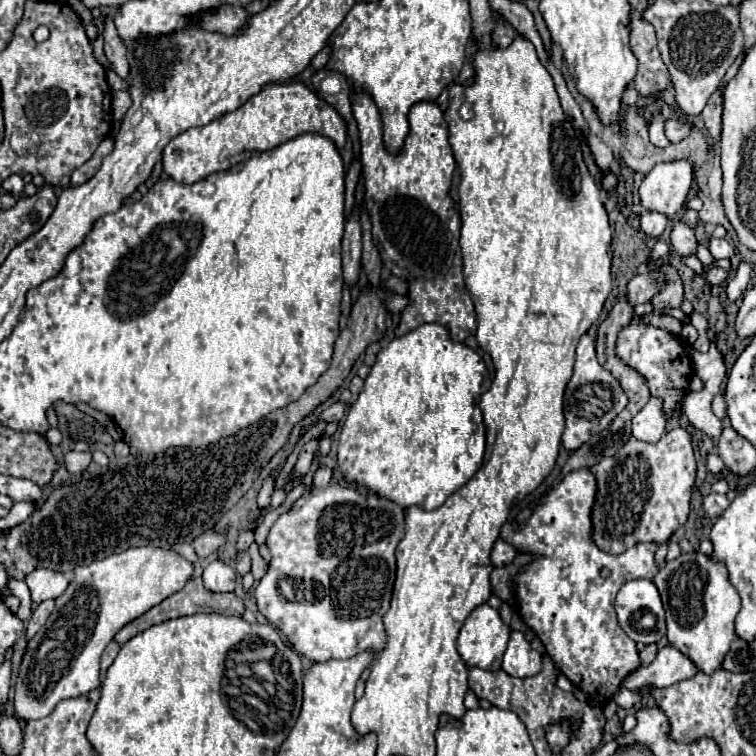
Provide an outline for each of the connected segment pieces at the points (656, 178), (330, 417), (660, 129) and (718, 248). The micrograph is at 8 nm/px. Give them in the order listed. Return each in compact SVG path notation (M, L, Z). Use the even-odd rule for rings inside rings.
M688 160L656 164L640 184L642 206L674 218L684 208L692 178L694 168Z
M336 402L332 404L328 410L324 410L322 414L319 415L318 420L324 420L324 422L340 422L346 414L346 410L350 408L350 402Z
M654 116L650 122L650 142L658 148L666 148L670 142L664 136L664 120L662 116Z
M710 238L708 248L714 258L732 258L734 256L734 248L726 238Z

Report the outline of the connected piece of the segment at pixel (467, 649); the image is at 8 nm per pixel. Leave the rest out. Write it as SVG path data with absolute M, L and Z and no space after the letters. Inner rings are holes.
M480 604L468 614L456 646L468 666L498 670L508 638L510 626L502 622L500 612L488 604Z

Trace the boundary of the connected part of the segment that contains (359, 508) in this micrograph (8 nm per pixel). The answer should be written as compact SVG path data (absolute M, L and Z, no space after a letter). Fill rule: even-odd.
M320 466L314 476L312 476L312 486L310 490L306 490L288 512L280 514L276 524L270 528L270 534L266 538L266 546L272 554L272 560L269 563L269 569L266 575L258 582L255 588L254 596L256 598L256 606L260 610L260 614L264 614L292 644L294 650L298 650L302 656L310 658L312 662L328 662L332 660L342 660L342 658L352 658L360 652L370 650L374 654L374 660L380 656L380 652L386 646L386 632L382 626L382 616L386 614L386 610L390 608L390 594L392 594L392 586L394 586L394 574L396 574L396 564L394 564L394 550L396 544L404 538L404 518L406 518L406 510L402 506L398 506L396 502L388 500L388 498L380 498L378 494L364 494L352 486L340 486L334 482L334 472L328 466Z

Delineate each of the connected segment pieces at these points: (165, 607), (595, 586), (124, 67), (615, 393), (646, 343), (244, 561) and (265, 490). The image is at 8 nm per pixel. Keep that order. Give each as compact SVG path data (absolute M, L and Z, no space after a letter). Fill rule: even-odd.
M190 578L186 582L186 586L172 594L170 598L166 598L164 602L160 602L158 606L150 608L148 612L144 612L140 618L132 620L130 624L126 624L124 628L120 628L120 632L116 632L114 636L114 642L118 642L120 646L124 642L128 642L132 636L136 636L138 632L154 626L154 624L160 624L164 620L170 620L170 618L178 618L178 616L188 616L188 614L196 614L196 612L218 612L218 614L230 614L230 616L242 616L244 614L244 602L234 594L234 592L226 592L226 594L216 594L216 592L210 592L204 588L202 584L202 578Z
M590 470L572 472L564 476L558 484L554 484L554 488L546 494L542 504L536 506L526 524L516 526L512 522L506 522L500 538L510 542L516 550L538 554L538 560L528 564L514 578L514 592L522 620L538 634L538 638L546 646L548 656L562 670L562 674L572 684L582 688L592 700L592 704L604 706L608 698L618 690L622 680L640 666L636 642L626 638L626 634L622 634L622 628L614 618L614 594L618 592L618 586L622 586L622 582L630 578L654 578L658 566L654 562L656 544L636 544L620 556L600 552L594 546L594 542L590 540L590 510L594 504L594 494L596 494L596 478L590 474ZM602 568L610 570L608 578L600 576Z
M108 18L104 22L104 54L110 62L110 68L122 78L128 78L128 48L122 42L122 38L118 36L118 30L114 26L114 22Z
M584 334L576 348L576 364L574 374L566 386L564 394L564 418L566 418L566 430L562 434L562 446L568 452L576 452L584 442L590 440L592 434L598 434L610 426L610 422L626 408L628 396L622 390L620 382L600 366L596 360L596 338L590 334Z
M630 324L620 332L616 352L628 366L638 370L646 378L652 396L664 400L664 410L670 416L680 416L680 402L682 396L688 392L688 382L692 378L690 360L686 356L686 344L668 334L666 330L646 324Z
M247 552L239 553L235 558L235 566L237 572L244 576L251 570L251 559Z
M268 477L264 480L262 490L259 491L257 496L257 504L258 506L263 508L268 508L268 503L271 501L271 494L274 490L274 486L272 486L272 480L274 482L273 477Z

